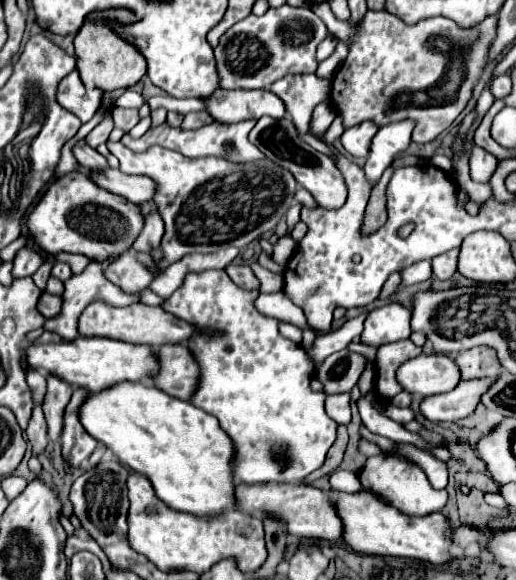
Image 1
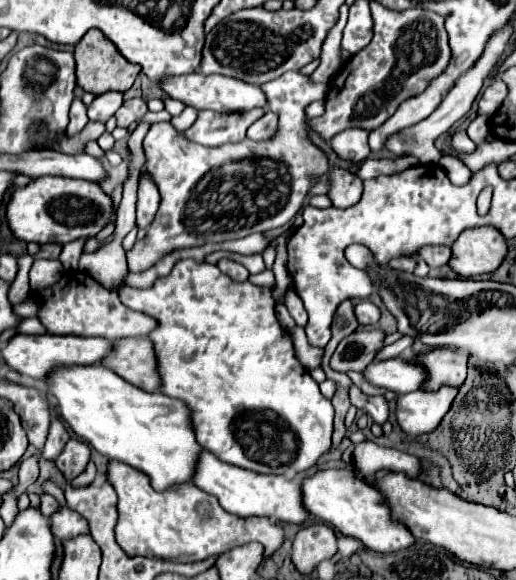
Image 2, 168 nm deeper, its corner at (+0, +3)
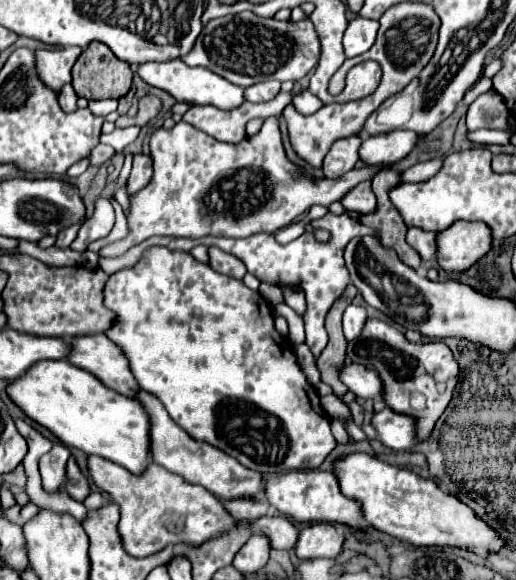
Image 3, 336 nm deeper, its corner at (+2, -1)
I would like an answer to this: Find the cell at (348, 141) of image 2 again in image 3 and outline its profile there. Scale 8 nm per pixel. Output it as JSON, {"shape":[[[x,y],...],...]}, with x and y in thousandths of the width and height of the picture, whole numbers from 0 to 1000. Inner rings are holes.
{"shape":[[[676,234],[645,245],[641,259],[634,262],[626,276],[626,297],[634,307],[657,307],[682,293],[696,276],[696,255],[700,255],[700,238],[696,234]]]}

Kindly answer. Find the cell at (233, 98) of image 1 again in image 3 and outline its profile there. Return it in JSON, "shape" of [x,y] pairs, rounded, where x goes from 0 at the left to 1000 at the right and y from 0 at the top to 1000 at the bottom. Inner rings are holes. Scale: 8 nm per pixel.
{"shape":[[[328,103],[328,107],[285,107],[285,110],[273,110],[266,117],[266,128],[293,148],[300,152],[312,152],[320,159],[328,159],[343,176],[359,176],[359,179],[386,179],[386,183],[397,183],[397,179],[409,179],[409,183],[421,183],[428,190],[452,190],[459,183],[467,183],[467,176],[475,172],[471,169],[471,152],[467,148],[452,148],[448,141],[440,141],[436,134],[397,121],[397,117],[370,117],[362,114],[355,103]]]}

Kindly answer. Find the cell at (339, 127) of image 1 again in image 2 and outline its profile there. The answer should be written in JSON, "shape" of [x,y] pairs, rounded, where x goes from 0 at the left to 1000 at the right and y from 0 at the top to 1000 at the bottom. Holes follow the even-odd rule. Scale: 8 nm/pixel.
{"shape":[[[556,124],[525,141],[514,141],[506,155],[517,166],[517,186],[541,200],[537,231],[510,245],[490,245],[475,238],[463,248],[405,255],[366,245],[351,228],[343,228],[331,217],[331,210],[300,210],[293,217],[277,245],[285,269],[281,293],[293,297],[308,324],[312,352],[285,397],[285,407],[277,414],[266,414],[262,424],[246,434],[246,459],[254,469],[285,466],[320,434],[339,428],[393,424],[397,417],[436,417],[436,414],[475,410],[490,400],[517,400],[525,393],[541,393],[556,386],[587,359],[599,328],[638,293],[634,269],[595,238],[599,221],[591,214],[595,200],[587,186],[599,179],[599,131],[587,131],[579,124]]]}

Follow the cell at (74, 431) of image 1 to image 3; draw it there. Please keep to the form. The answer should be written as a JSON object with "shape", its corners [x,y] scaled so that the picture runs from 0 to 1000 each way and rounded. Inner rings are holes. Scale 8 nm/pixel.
{"shape":[[[138,786],[134,790],[134,797],[130,797],[130,828],[126,828],[126,848],[138,855],[138,859],[145,859],[145,862],[153,862],[153,866],[161,866],[165,862],[165,855],[172,852],[172,828],[165,824],[165,817],[157,814],[157,807],[149,803],[149,797],[145,797],[145,790]]]}

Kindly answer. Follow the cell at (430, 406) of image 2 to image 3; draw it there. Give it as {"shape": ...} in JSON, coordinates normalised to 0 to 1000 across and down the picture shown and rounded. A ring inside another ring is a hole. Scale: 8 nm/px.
{"shape":[[[738,707],[719,728],[731,738],[734,759],[758,776],[793,776],[808,766],[808,724],[766,707]]]}

